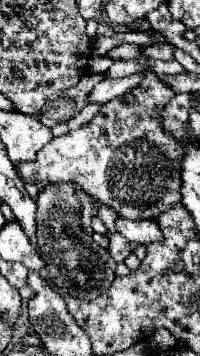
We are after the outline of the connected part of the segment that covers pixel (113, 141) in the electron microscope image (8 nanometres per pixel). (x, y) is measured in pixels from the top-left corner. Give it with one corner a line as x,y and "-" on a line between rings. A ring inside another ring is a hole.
144,68
142,74
144,80
140,82
140,86
128,90
120,98
106,102
92,118
92,122
84,124
78,130
70,130
64,136
52,138
52,142
48,142
48,146
40,150
36,162
18,164
16,166
18,176
24,182
52,182
52,184
72,182
72,186
84,190
96,202
114,208
118,216
132,220
156,218
160,212
170,210
170,206
182,202
180,162
184,160
184,146
180,146
180,142
176,142
170,134
166,134
160,122
160,112
164,110
164,104
168,104
170,98
174,96
174,90
168,84
164,84
150,68

